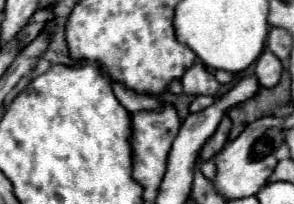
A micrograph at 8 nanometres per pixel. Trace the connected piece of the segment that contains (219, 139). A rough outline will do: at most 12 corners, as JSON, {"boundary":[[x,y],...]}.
{"boundary":[[224,117],[204,145],[200,159],[212,159],[224,147],[230,119]]}

